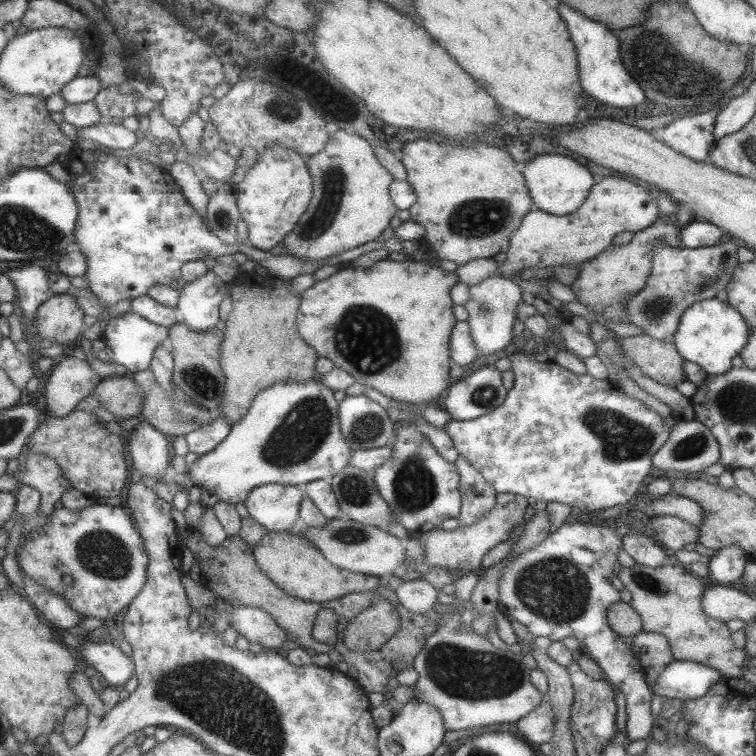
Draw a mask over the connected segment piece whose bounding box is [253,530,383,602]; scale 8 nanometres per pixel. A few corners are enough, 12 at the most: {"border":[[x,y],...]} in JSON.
{"border":[[295,530],[253,549],[278,588],[326,602],[369,592],[379,577],[334,566]]}

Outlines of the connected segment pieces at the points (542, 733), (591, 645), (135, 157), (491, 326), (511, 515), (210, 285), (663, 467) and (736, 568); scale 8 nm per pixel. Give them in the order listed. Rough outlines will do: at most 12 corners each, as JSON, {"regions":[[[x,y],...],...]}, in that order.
{"regions":[[[543,701],[516,721],[526,742],[544,744],[554,735],[554,710]],[[566,517],[509,553],[501,609],[532,637],[574,637],[650,739],[653,692],[608,607],[623,538]],[[68,153],[82,276],[105,310],[238,252],[162,165]],[[502,275],[468,287],[478,354],[513,342],[522,289]],[[498,493],[476,524],[415,533],[426,558],[408,557],[436,589],[482,566],[524,522],[528,499]],[[211,270],[179,293],[182,321],[196,332],[220,322],[231,284]],[[678,421],[652,466],[697,473],[718,463],[703,422]],[[730,544],[708,559],[709,577],[718,584],[740,583],[746,553]]]}

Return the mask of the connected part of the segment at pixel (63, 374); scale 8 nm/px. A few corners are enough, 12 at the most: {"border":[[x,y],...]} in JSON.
{"border":[[69,353],[46,384],[48,413],[68,417],[103,377]]}

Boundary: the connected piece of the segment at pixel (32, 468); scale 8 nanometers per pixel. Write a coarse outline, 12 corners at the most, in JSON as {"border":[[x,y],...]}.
{"border":[[33,454],[16,473],[41,494],[40,515],[73,488],[48,455]]}

